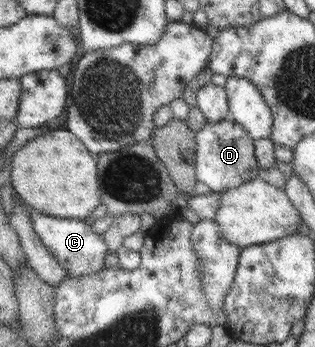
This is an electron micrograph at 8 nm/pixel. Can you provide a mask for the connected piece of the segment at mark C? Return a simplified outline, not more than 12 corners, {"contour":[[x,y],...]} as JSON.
{"contour":[[34,211],[35,231],[72,279],[111,251],[84,220]]}

